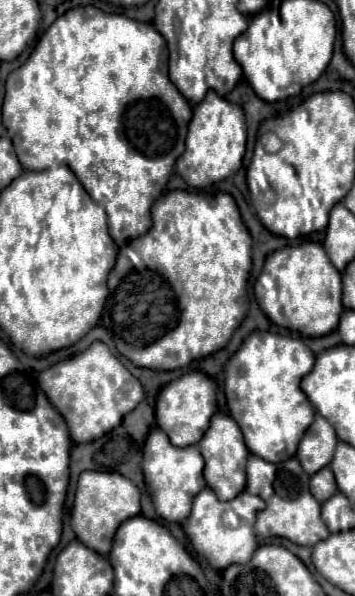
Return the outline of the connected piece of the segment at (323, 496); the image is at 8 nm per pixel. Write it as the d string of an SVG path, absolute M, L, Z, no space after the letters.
M329 467L311 475L311 493L313 493L313 497L317 497L319 503L327 501L335 491L337 491L337 485L335 485L335 477Z

